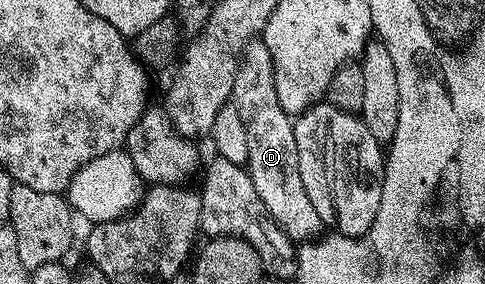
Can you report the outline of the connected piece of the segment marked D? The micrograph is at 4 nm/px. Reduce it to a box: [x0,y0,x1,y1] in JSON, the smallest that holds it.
[229,38,325,242]

